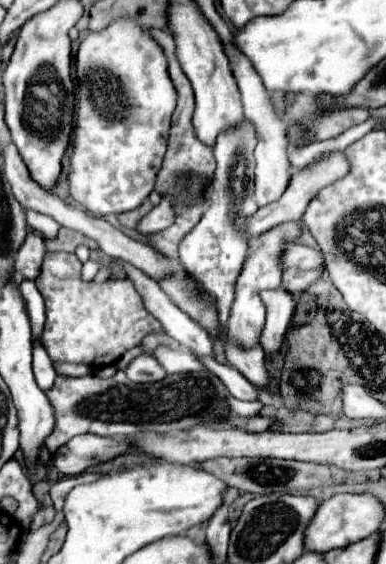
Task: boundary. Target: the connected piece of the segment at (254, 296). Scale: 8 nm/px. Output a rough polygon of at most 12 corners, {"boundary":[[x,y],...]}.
{"boundary":[[301,221],[249,241],[227,321],[243,347],[259,341],[263,289],[281,285],[285,245]]}

